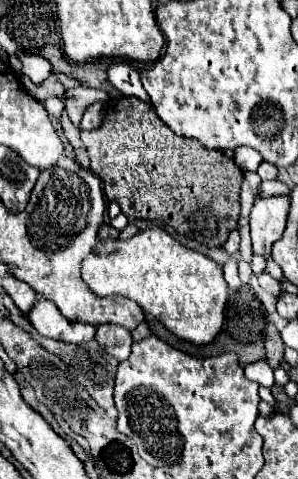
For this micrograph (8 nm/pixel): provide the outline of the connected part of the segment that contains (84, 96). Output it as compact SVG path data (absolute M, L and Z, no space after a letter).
M76 87L76 89L68 89L68 99L64 99L64 105L66 105L66 113L70 117L70 121L80 127L80 121L82 121L82 115L84 115L84 109L88 105L93 104L95 101L103 103L108 101L108 94L105 91L88 88L88 87Z

